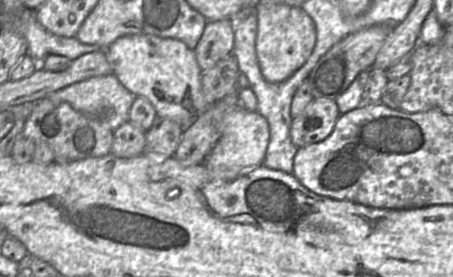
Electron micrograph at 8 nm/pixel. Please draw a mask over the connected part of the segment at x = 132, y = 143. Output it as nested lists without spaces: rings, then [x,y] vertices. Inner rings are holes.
[[[129,120],[113,131],[110,153],[119,158],[131,158],[143,154],[146,131],[142,131]]]

